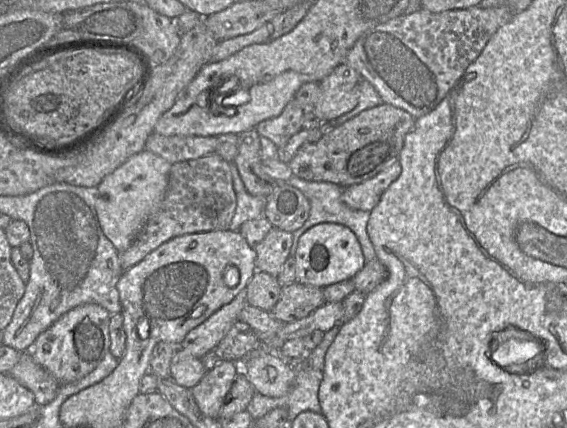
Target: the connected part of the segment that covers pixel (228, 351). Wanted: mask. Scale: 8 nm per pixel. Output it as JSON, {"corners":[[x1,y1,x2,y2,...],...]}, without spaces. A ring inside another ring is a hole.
{"corners":[[238,320,214,351,221,361,240,362,252,355,259,346,260,340,251,326]]}

